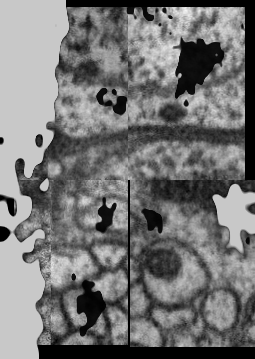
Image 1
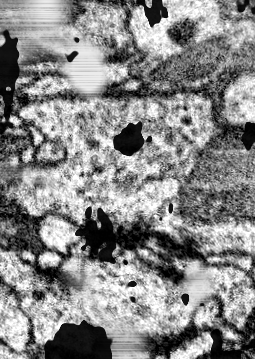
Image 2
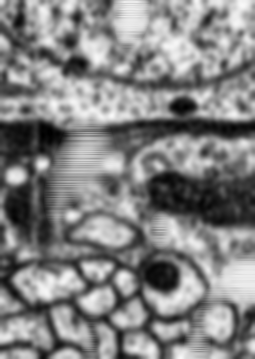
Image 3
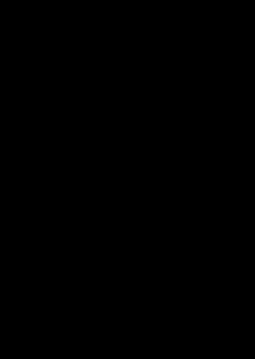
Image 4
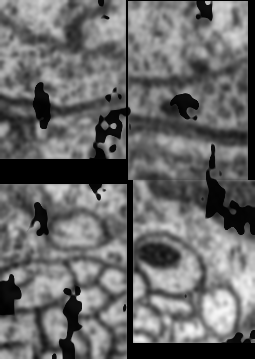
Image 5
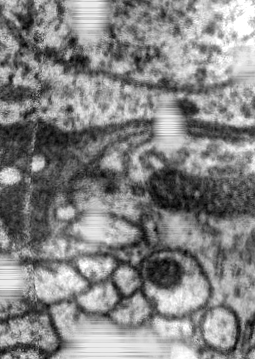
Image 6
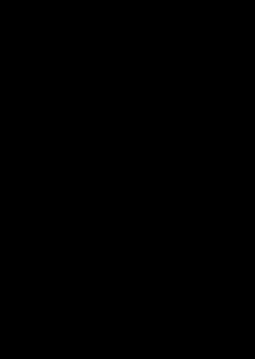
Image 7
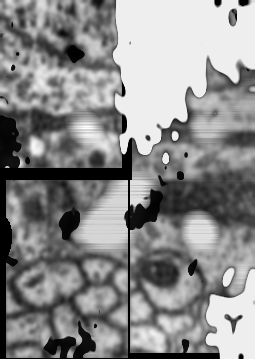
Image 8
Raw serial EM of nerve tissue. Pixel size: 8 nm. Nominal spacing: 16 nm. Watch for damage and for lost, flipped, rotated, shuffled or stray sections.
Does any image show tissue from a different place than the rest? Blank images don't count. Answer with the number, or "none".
2

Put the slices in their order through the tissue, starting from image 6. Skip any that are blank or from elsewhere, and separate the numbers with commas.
6, 3, 1, 8, 5

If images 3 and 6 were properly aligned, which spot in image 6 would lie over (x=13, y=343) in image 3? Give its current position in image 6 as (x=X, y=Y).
(x=15, y=345)

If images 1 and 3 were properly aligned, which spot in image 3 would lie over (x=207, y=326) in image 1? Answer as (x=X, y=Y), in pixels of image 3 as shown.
(x=205, y=338)

